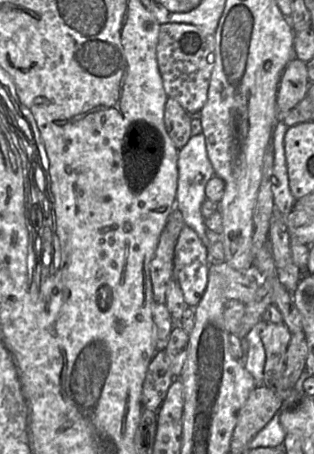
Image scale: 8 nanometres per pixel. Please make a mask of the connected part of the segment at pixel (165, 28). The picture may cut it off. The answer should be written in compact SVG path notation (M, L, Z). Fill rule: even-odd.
M165 23L159 27L157 62L164 90L190 115L199 115L205 105L215 62L215 37L192 24Z

